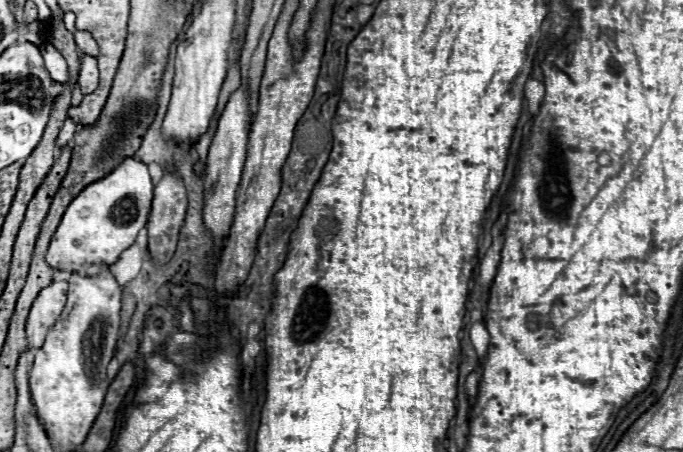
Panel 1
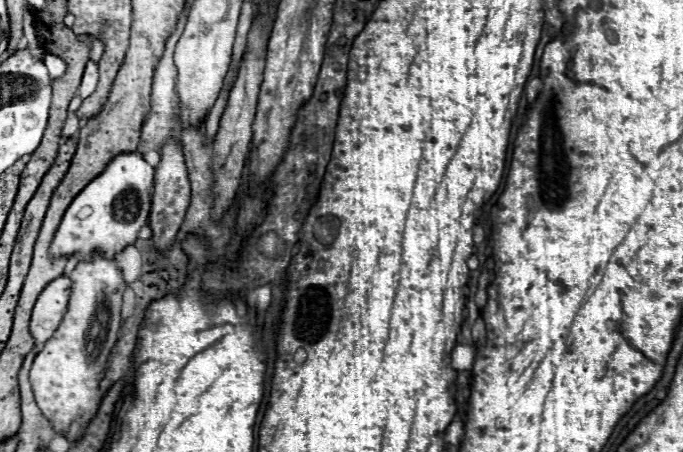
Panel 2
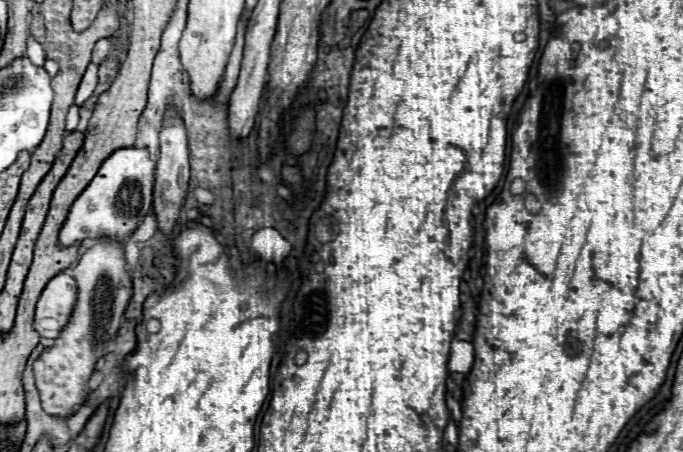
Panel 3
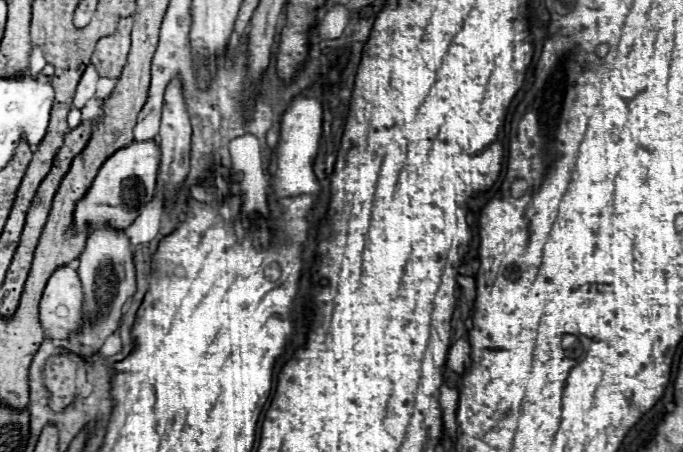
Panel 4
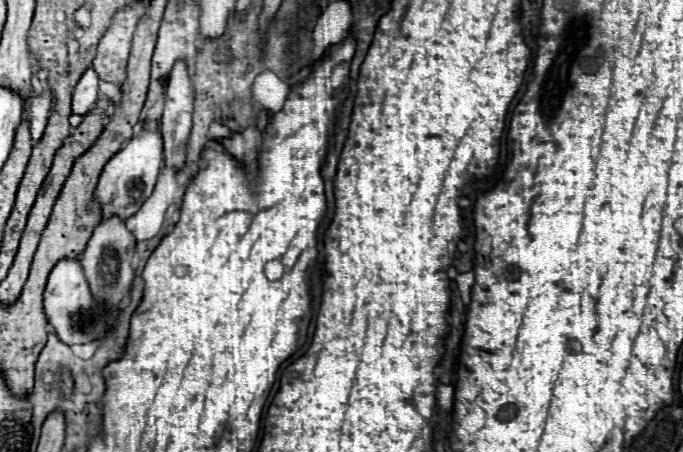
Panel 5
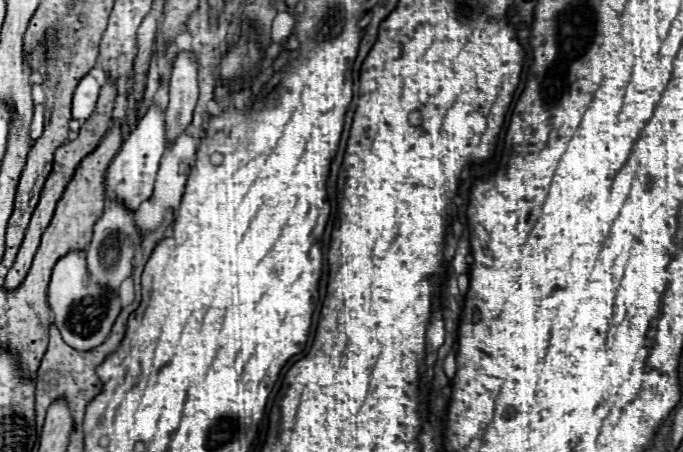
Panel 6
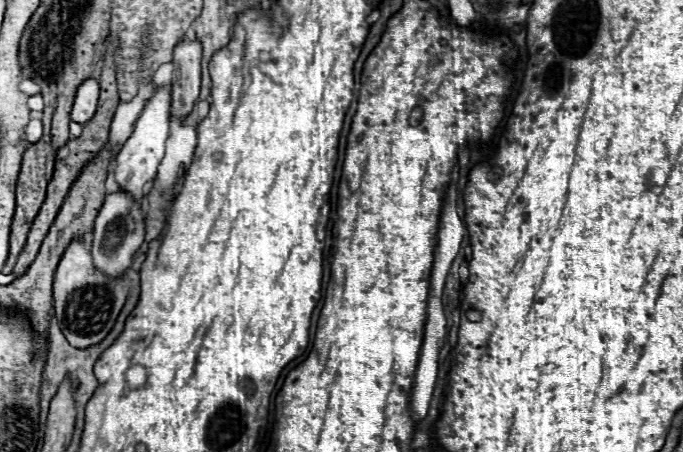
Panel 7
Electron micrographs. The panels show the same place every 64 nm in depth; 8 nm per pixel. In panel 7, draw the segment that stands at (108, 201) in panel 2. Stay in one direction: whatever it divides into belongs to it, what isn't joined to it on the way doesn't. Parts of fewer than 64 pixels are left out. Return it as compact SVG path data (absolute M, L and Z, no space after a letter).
M160 86L154 90L154 94L146 100L146 106L140 114L140 118L134 124L134 132L124 142L122 150L118 152L116 160L116 182L122 190L130 192L136 200L144 196L144 184L154 180L160 160L164 158L164 142L170 136L170 106L172 106L172 88Z

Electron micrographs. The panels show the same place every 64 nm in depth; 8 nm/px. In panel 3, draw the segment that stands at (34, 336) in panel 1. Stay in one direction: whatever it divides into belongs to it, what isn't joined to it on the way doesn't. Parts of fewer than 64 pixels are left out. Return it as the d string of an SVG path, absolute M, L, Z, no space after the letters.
M66 270L56 274L44 288L34 316L34 328L42 338L58 338L66 328L74 304L78 298L78 286L74 276Z

